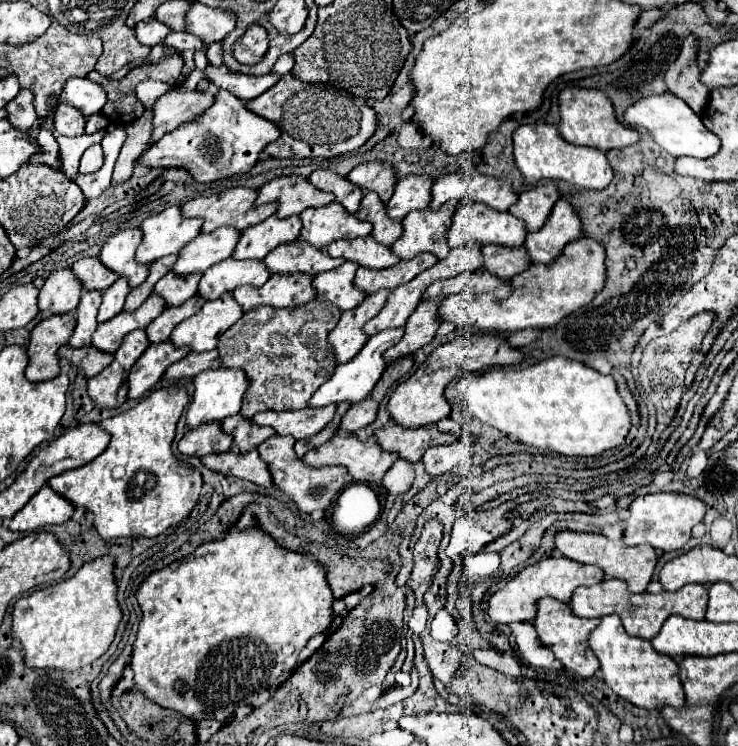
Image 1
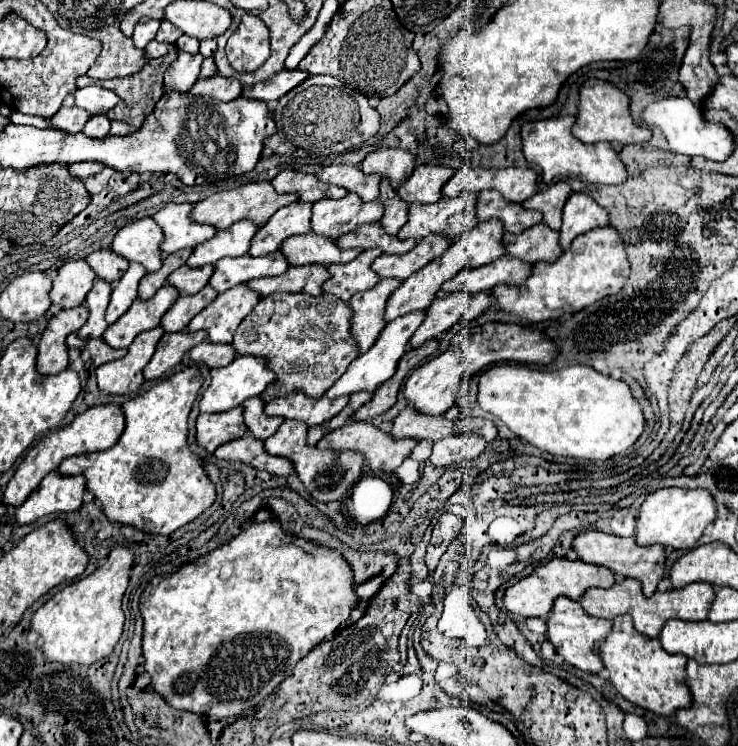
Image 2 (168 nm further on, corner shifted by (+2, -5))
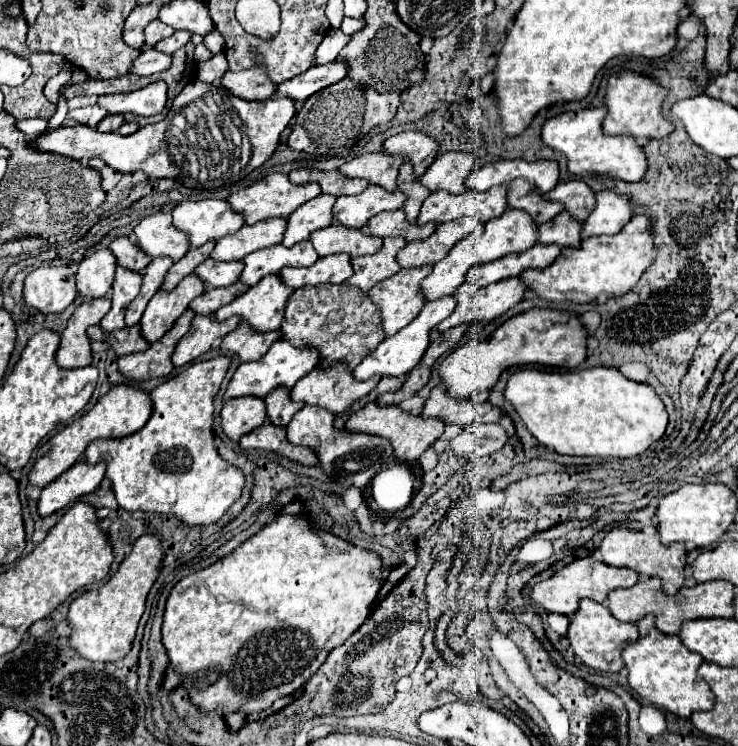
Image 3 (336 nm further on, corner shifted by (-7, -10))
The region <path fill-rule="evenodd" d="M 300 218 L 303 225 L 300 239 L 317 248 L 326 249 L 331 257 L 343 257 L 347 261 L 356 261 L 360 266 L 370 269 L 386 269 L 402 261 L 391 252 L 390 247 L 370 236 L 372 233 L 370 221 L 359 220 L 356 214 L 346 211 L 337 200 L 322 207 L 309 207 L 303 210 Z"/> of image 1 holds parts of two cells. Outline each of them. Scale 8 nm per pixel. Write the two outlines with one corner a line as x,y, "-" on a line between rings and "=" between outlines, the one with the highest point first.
337,200
322,207
309,207
303,210
300,218
303,225
300,239
320,249
340,239
367,237
372,233
370,221
359,220
=
370,235
350,240
340,239
330,243
325,249
331,257
343,257
347,261
356,261
360,266
370,269
386,269
402,261
391,252
390,247
379,243

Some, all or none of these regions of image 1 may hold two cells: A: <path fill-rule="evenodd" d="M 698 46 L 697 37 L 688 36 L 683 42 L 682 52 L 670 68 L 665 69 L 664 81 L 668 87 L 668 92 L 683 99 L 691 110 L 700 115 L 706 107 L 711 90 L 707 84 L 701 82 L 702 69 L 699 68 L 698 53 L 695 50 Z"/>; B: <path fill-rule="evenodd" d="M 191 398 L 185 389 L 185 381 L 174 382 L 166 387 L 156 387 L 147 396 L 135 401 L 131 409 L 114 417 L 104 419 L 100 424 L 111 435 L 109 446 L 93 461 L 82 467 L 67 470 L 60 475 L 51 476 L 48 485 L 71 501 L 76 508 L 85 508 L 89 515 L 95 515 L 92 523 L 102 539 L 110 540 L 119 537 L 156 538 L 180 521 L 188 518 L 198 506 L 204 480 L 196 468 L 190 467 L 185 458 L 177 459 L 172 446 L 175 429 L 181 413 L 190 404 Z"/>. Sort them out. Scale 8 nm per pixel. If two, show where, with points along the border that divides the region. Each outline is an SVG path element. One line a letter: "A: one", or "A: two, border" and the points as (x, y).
A: one
B: one

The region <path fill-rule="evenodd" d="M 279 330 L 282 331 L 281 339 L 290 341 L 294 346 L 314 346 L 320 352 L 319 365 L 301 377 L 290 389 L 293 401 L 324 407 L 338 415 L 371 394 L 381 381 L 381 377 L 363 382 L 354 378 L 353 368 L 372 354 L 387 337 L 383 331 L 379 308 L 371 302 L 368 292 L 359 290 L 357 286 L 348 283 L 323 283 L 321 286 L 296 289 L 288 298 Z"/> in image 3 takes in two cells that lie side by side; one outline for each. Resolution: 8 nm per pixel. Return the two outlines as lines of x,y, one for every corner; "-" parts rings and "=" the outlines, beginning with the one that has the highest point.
323,283
321,286
296,289
288,298
279,330
282,331
281,339
290,341
296,347
318,348
321,367
343,362
348,363
349,368
356,368
387,337
379,308
371,302
368,292
348,283
=
334,362
328,367
316,365
309,374
301,377
296,385
292,387
290,396
293,401
303,402
310,406
324,407
338,415
350,406
356,405
358,400
371,394
371,391
378,386
381,377
373,377
367,381
359,382
354,378
353,368
349,368
348,363

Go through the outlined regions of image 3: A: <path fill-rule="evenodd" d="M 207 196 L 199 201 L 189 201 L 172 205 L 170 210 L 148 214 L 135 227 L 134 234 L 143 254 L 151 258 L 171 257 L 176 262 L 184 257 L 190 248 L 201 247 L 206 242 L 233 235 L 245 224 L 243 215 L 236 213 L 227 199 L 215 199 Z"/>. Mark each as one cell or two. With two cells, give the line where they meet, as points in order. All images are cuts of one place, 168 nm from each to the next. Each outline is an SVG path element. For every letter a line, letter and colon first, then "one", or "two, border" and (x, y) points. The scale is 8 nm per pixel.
A: two, border (170, 210), (173, 224), (189, 238), (189, 245), (191, 247)

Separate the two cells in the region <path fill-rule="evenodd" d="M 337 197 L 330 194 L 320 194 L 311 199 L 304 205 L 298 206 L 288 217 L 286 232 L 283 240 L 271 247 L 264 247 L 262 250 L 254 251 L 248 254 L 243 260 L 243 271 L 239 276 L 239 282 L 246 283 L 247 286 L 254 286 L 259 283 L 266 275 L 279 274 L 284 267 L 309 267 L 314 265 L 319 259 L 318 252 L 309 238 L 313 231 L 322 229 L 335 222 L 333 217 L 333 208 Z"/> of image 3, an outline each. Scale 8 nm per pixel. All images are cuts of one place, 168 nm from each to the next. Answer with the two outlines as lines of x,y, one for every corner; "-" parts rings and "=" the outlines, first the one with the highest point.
322,193
304,205
298,206
298,209
295,209
288,217
282,245
290,247
309,240
313,231
335,222
333,208
336,201
335,195
=
310,240
286,247
278,243
248,254
243,260
239,282
254,286
266,275
279,274
284,267
309,267
319,259

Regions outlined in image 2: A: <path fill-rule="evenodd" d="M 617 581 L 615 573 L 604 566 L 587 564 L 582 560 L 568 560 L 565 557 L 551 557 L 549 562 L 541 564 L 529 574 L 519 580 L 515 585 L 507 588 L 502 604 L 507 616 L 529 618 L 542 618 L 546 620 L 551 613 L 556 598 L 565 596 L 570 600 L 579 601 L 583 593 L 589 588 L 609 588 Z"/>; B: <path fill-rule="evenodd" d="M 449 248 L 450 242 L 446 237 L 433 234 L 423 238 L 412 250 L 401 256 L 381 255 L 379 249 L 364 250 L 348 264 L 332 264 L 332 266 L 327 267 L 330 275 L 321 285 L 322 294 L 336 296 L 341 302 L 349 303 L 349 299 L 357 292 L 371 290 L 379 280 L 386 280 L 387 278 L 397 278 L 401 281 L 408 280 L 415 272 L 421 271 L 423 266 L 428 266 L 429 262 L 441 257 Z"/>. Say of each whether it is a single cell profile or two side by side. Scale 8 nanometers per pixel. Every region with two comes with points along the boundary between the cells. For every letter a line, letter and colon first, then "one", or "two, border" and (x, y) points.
A: one
B: two, border (381, 255), (369, 266), (380, 279)

